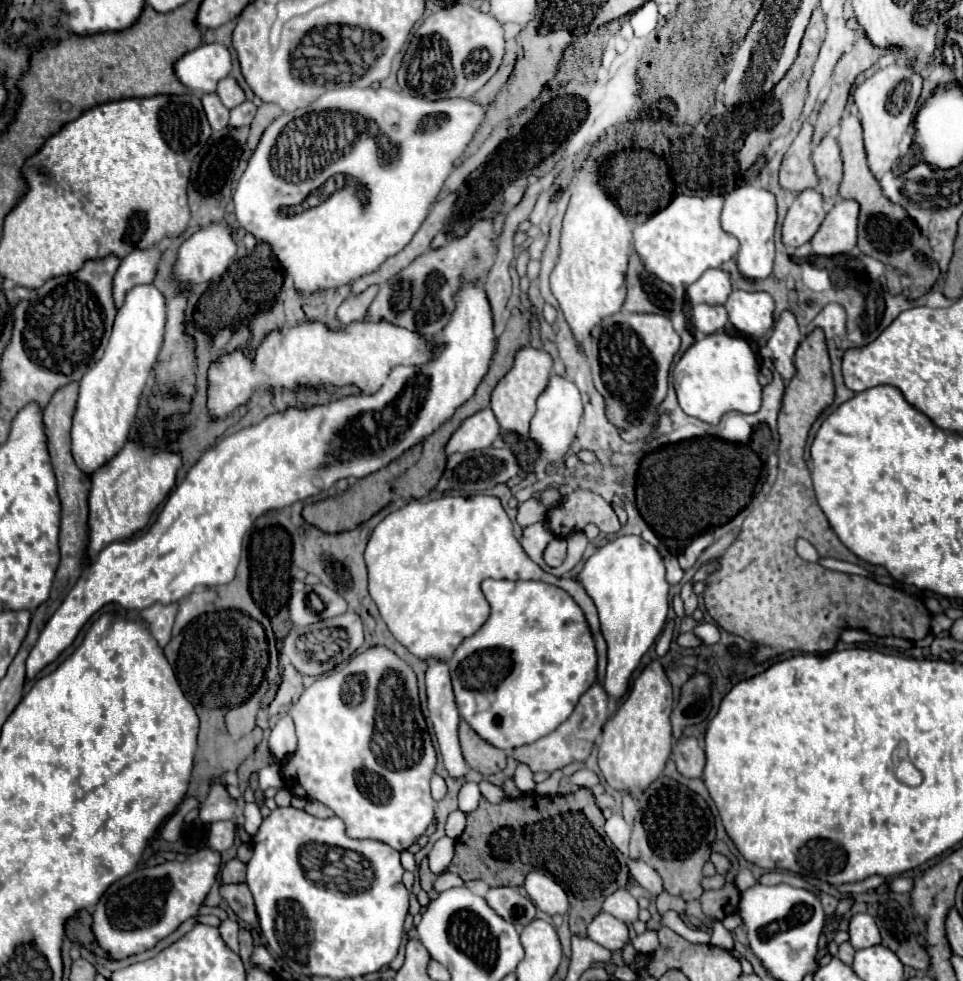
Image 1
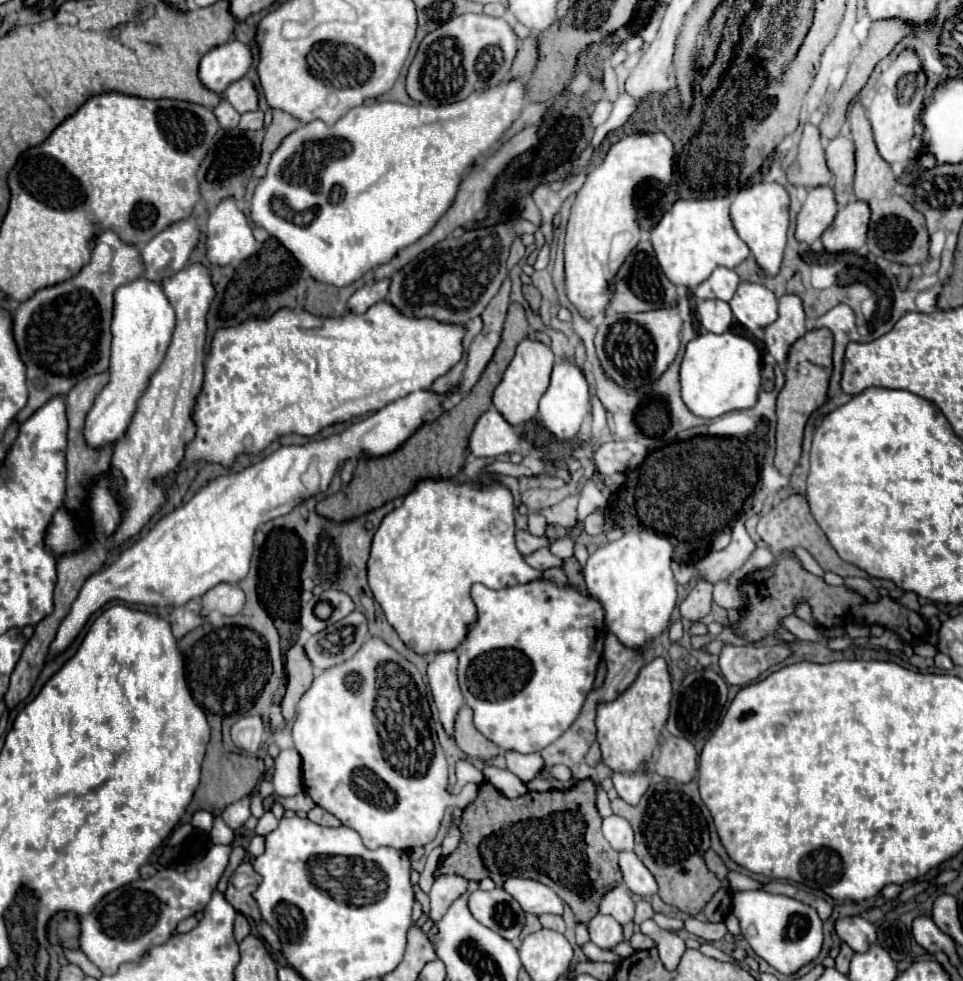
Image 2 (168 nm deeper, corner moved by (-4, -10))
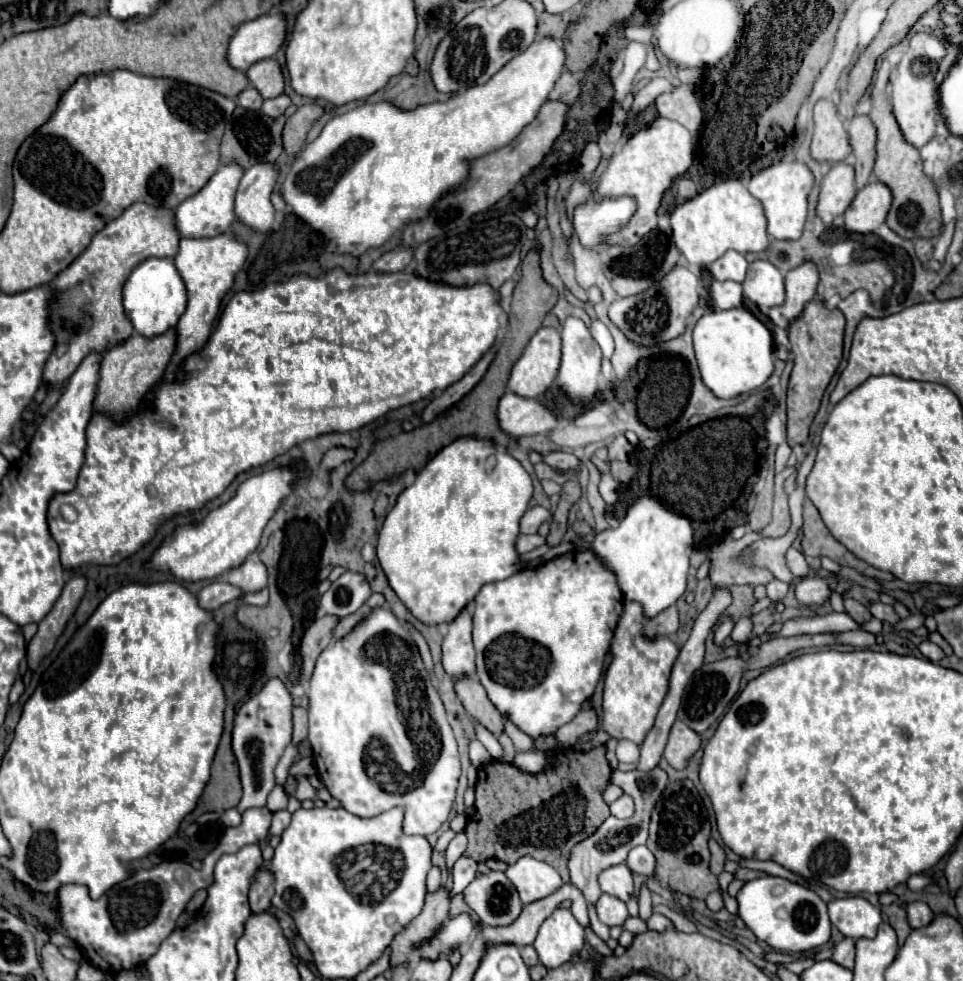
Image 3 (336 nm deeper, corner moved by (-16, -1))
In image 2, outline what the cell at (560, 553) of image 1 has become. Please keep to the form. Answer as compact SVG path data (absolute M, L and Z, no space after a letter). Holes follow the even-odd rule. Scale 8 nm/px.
M538 548L536 552L532 552L532 556L524 556L524 560L532 566L532 568L538 568L538 570L548 570L548 568L554 568L554 566L562 566L562 560L556 558L548 548Z

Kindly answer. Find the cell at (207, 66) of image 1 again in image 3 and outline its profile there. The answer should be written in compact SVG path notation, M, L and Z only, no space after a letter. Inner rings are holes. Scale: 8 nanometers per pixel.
M266 13L254 21L242 23L228 45L228 63L246 71L250 65L276 55L286 37L286 23L280 13Z

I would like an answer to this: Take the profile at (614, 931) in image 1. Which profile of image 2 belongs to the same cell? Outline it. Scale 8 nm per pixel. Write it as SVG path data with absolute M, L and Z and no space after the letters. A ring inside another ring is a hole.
M596 914L588 922L588 932L590 932L590 940L604 950L608 950L624 940L622 926L612 916L604 916L604 914Z

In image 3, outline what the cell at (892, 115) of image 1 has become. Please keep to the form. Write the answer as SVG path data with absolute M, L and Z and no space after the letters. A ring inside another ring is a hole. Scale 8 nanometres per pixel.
M916 33L910 39L910 47L904 53L902 61L896 67L896 73L890 77L890 103L892 113L900 125L904 139L914 145L916 149L924 147L936 131L936 111L938 111L938 97L934 75L938 71L938 59L944 57L944 43L928 33Z

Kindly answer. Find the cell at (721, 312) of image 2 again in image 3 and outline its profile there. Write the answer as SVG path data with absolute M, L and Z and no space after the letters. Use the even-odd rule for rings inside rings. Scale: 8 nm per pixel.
M714 281L710 285L710 297L716 309L736 309L742 307L742 285L732 281Z

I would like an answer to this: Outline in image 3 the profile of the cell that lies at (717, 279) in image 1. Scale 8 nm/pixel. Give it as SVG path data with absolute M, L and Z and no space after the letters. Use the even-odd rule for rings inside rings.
M728 251L716 263L710 265L710 273L716 281L742 283L746 277L746 269L748 269L748 263L746 263L744 255L738 251Z

